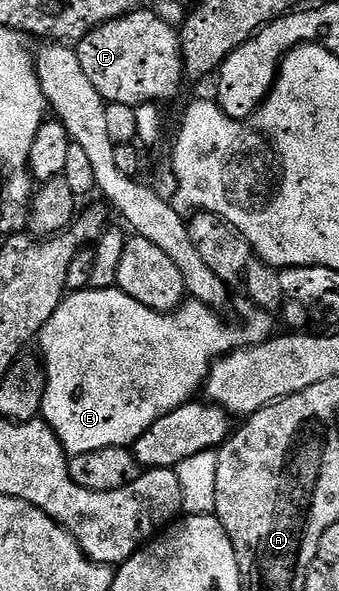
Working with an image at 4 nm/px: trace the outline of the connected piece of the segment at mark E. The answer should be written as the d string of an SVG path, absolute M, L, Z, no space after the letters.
M89 288L69 293L54 312L54 316L50 316L50 320L43 326L38 335L38 343L40 342L41 350L39 350L39 353L42 355L44 371L48 377L46 380L46 396L44 397L42 417L45 422L50 424L50 428L58 436L58 440L64 445L64 451L69 456L81 454L82 452L94 452L102 448L114 448L115 446L131 447L132 443L137 438L143 436L159 418L166 416L170 412L174 412L182 403L193 401L197 397L196 389L199 386L201 389L205 385L208 371L211 370L212 363L217 358L223 358L224 355L231 354L233 350L243 347L245 344L255 344L265 341L273 333L273 315L259 308L251 311L253 314L245 320L244 327L239 330L236 326L227 326L220 319L221 315L213 310L211 306L195 300L185 301L171 312L161 312L146 308L146 304L138 304L138 300L126 296L126 292L122 292L119 288L111 288L112 290L96 289Z

